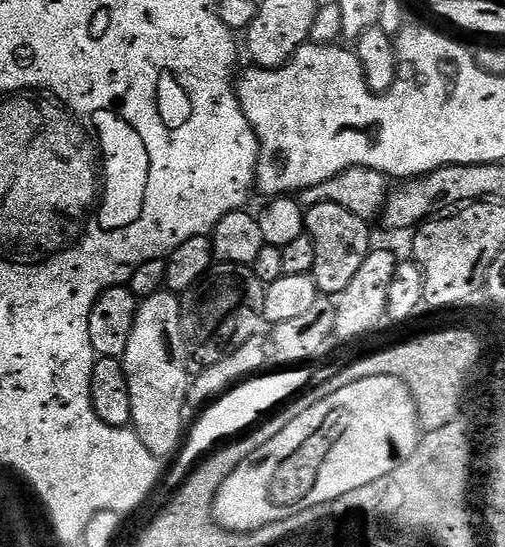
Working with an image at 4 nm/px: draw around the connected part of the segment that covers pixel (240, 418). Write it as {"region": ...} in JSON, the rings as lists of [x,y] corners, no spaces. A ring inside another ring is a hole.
{"region":[[[313,364],[306,365],[304,368],[285,368],[277,372],[281,374],[269,373],[265,372],[260,376],[254,376],[234,386],[228,394],[216,399],[198,417],[202,418],[194,424],[193,431],[191,431],[191,426],[187,434],[187,441],[183,446],[183,454],[189,458],[198,457],[197,459],[208,455],[222,440],[240,435],[242,432],[248,432],[270,416],[287,412],[289,406],[297,406],[299,402],[297,398],[303,397],[304,394],[306,397],[323,380],[323,374],[320,374]]]}

